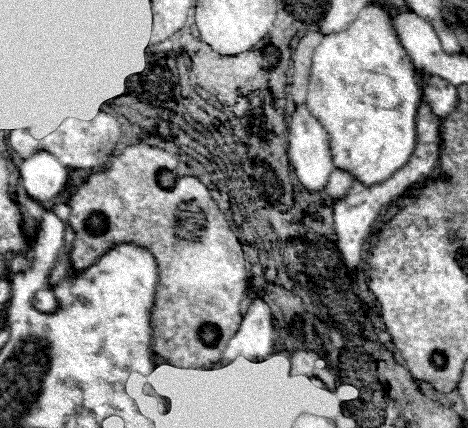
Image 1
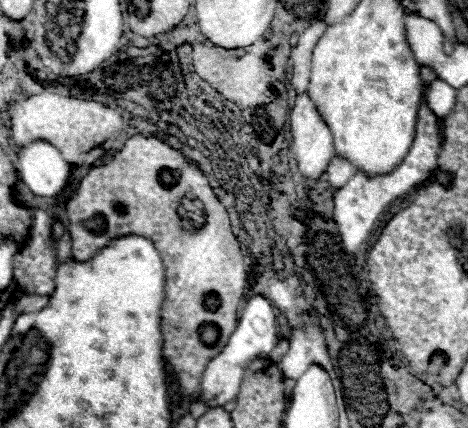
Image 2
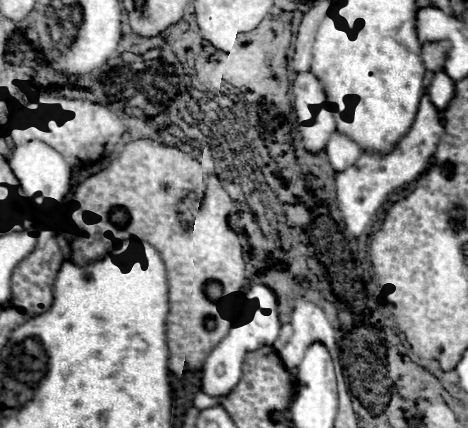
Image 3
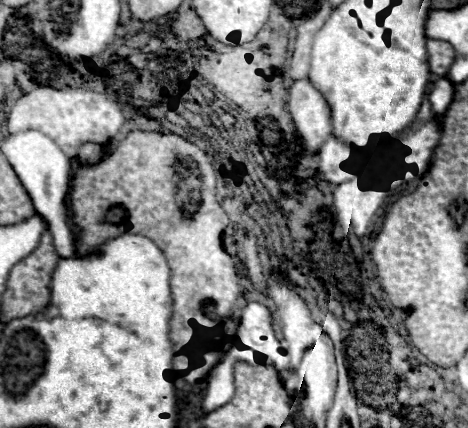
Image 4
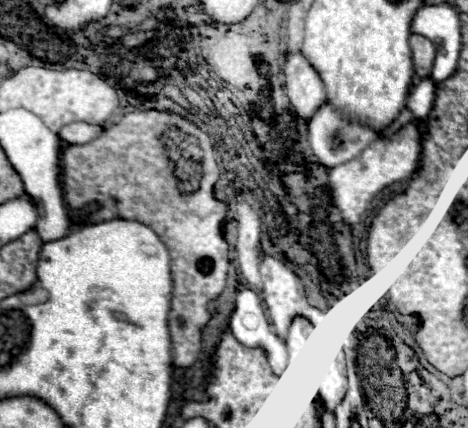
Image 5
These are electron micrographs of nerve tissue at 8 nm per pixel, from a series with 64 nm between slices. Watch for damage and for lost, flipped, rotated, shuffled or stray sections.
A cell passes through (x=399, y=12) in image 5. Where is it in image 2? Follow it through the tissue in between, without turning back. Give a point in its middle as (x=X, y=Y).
(x=367, y=84)

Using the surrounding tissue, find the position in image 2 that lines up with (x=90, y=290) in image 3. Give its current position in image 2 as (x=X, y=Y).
(x=91, y=280)

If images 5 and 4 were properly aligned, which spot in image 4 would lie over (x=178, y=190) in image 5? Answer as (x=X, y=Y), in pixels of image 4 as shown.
(x=180, y=201)

